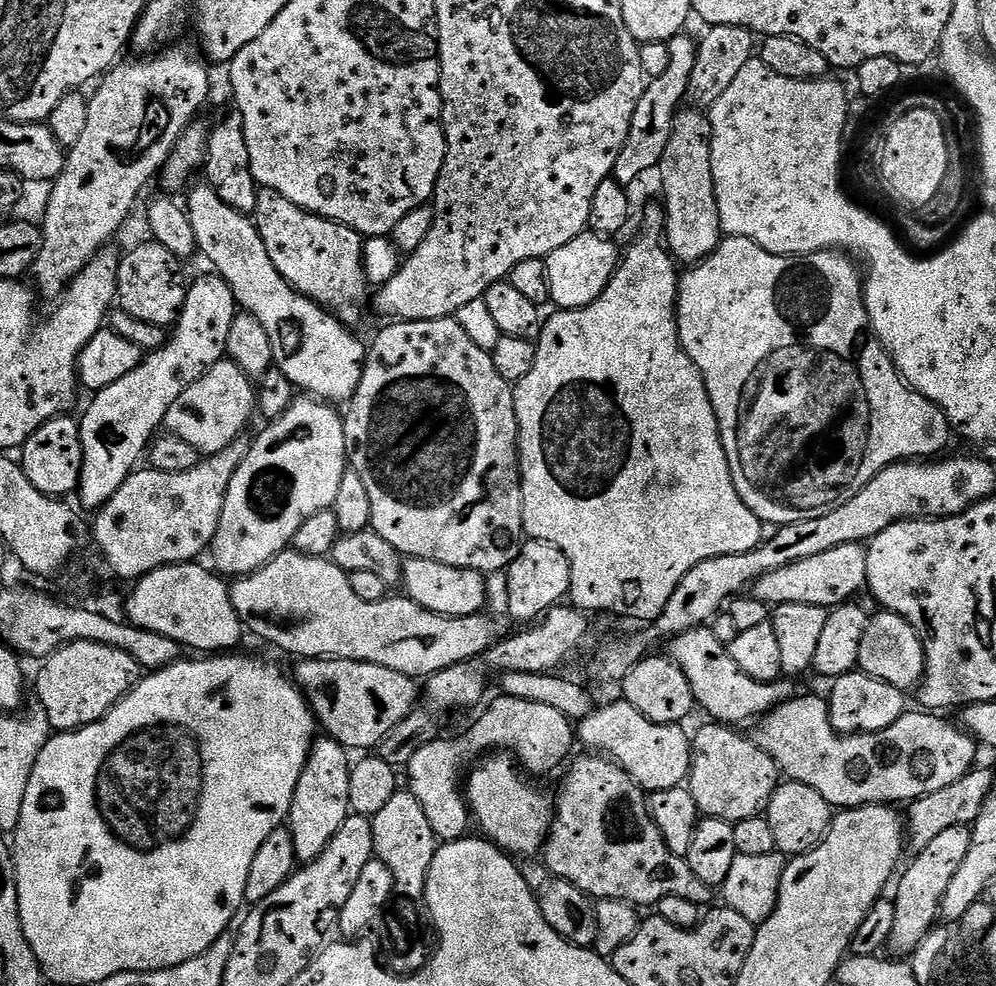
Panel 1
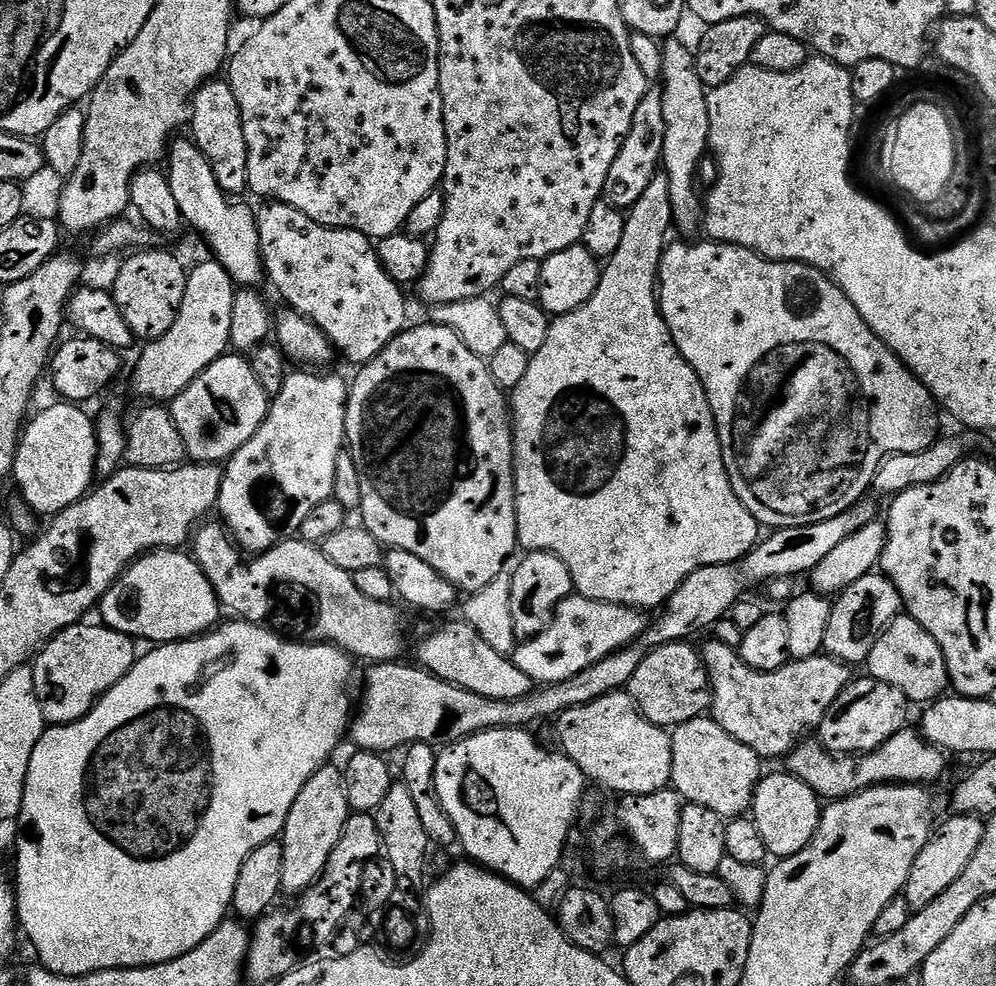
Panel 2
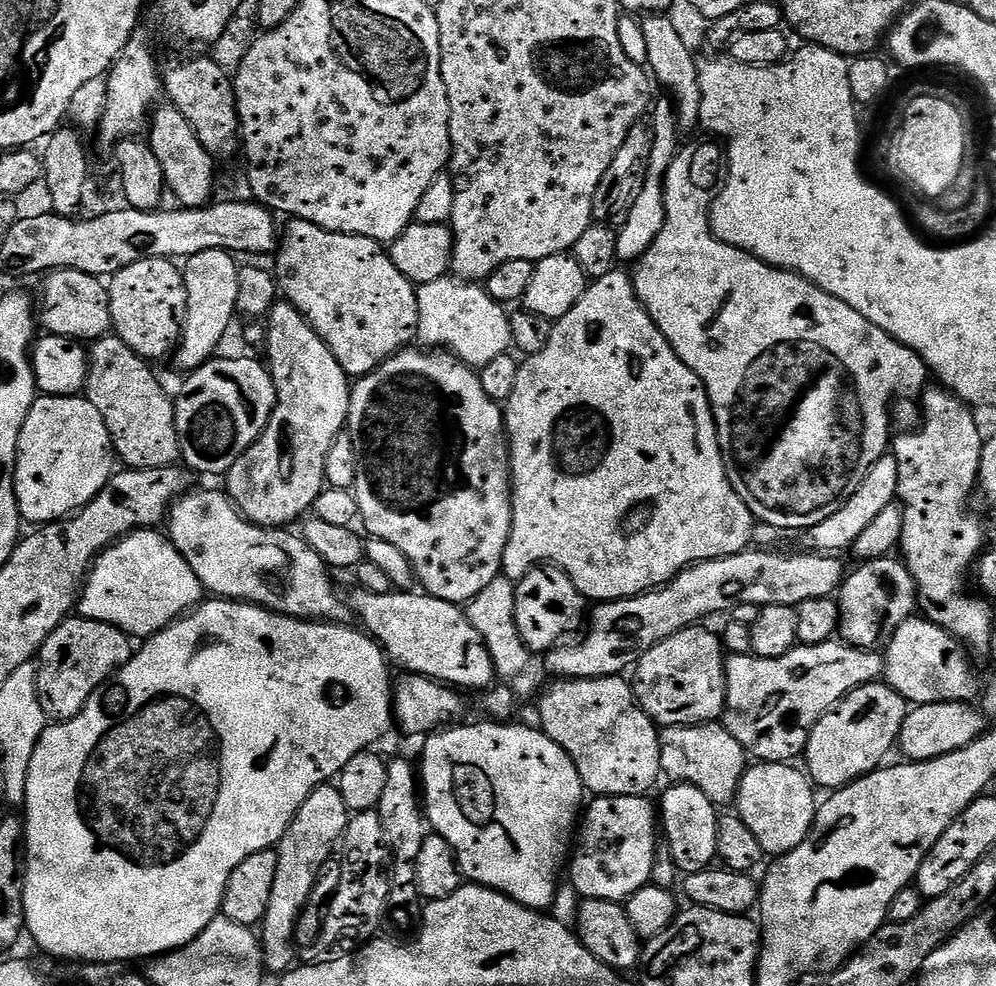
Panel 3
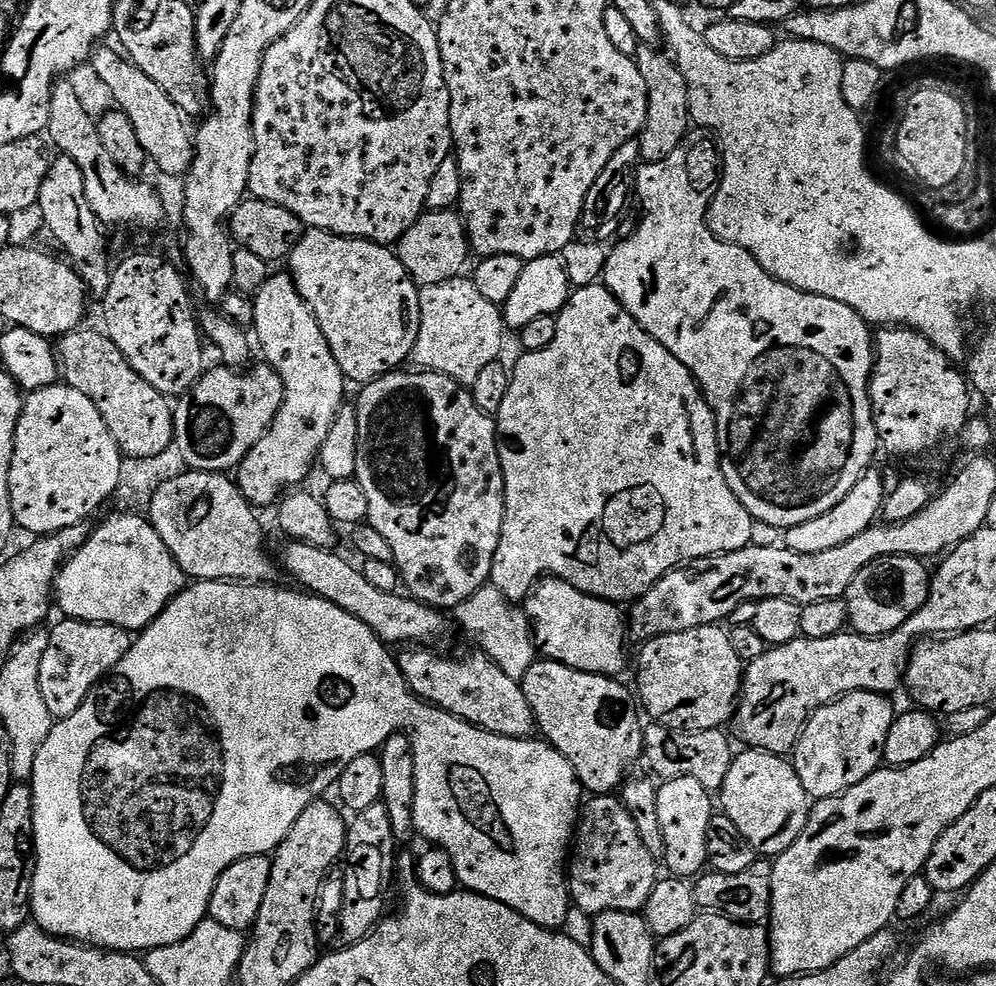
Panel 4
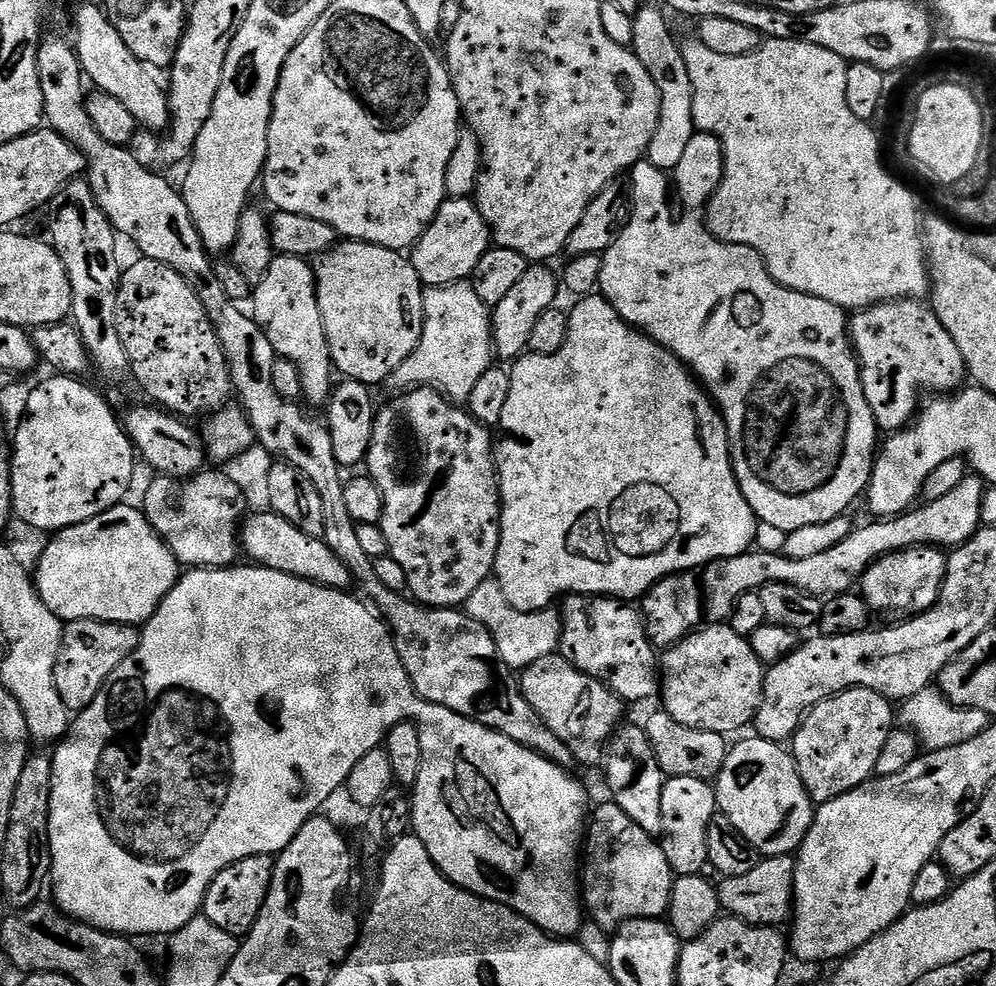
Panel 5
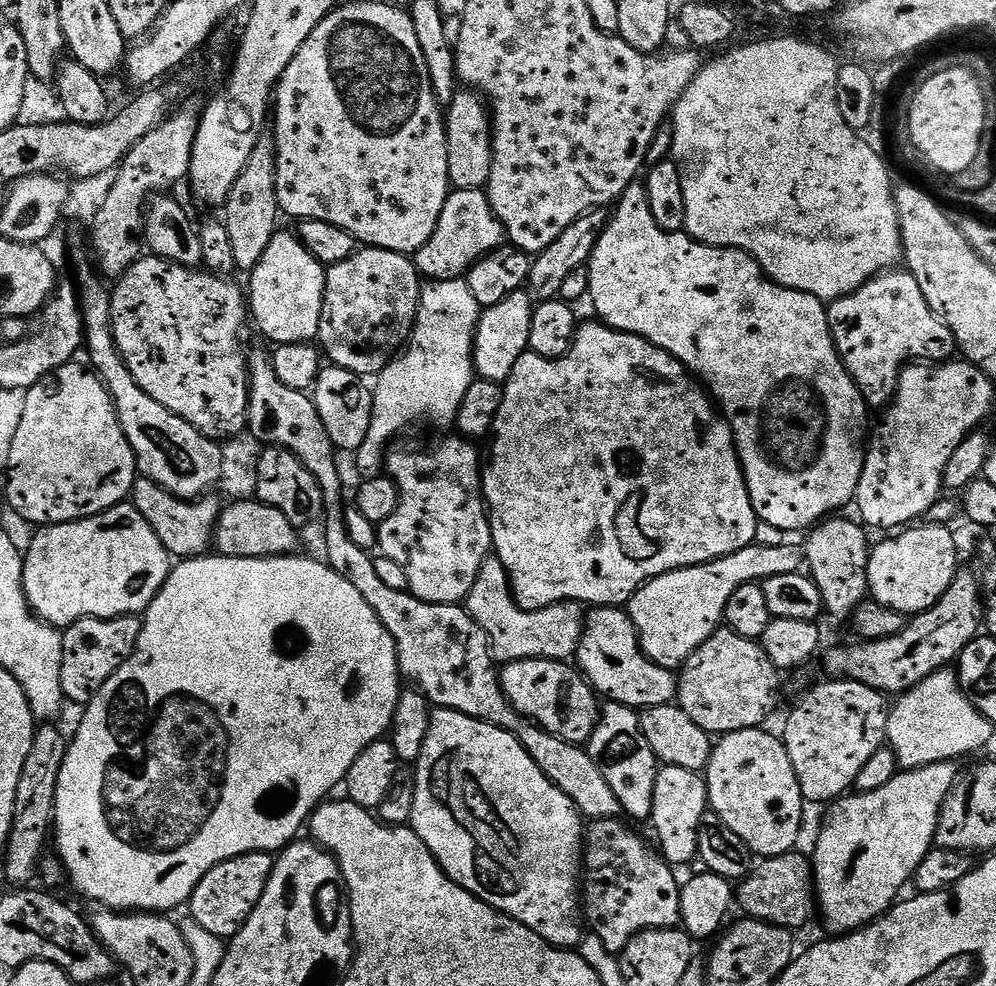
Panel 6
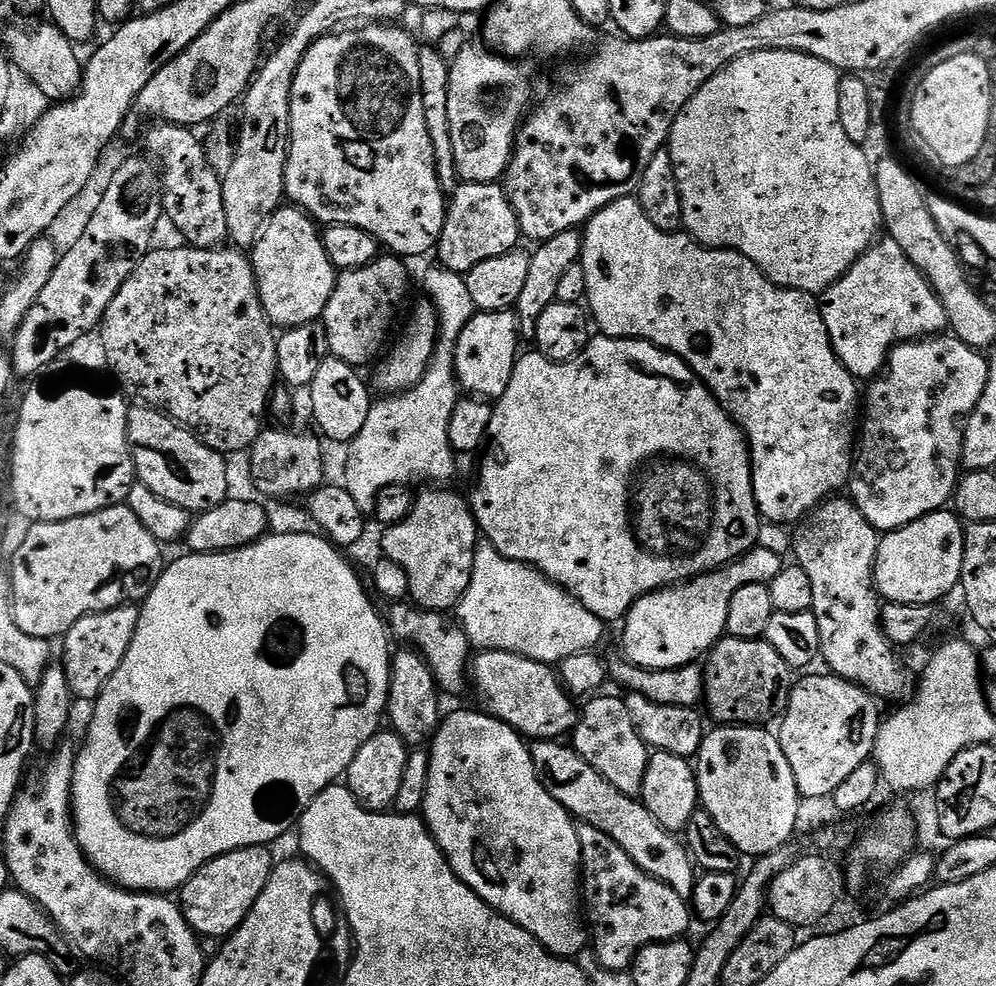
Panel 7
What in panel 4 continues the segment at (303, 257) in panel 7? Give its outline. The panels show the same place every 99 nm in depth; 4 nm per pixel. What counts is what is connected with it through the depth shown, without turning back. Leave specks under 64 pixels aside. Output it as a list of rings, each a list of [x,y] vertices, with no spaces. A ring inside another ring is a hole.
[[[269,275],[262,290],[255,293],[254,301],[255,343],[256,340],[260,343],[260,348],[264,351],[265,358],[268,359],[265,360],[267,367],[274,369],[284,384],[284,404],[272,420],[268,433],[248,451],[246,458],[234,472],[234,479],[240,485],[242,495],[253,506],[261,506],[260,504],[273,503],[272,505],[275,505],[289,490],[303,485],[300,483],[311,474],[312,467],[314,469],[317,467],[320,448],[326,442],[326,436],[330,434],[330,426],[334,426],[334,418],[346,404],[344,400],[346,378],[318,326],[312,307],[302,298],[291,275]]]

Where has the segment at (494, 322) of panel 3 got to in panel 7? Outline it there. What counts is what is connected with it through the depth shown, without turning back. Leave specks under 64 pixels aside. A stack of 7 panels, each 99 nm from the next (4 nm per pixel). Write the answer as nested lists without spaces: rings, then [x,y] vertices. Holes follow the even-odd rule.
[[[443,266],[435,267],[424,276],[424,288],[429,296],[427,299],[436,309],[438,321],[436,349],[426,374],[408,391],[377,399],[366,418],[366,426],[362,426],[360,433],[346,448],[348,461],[344,464],[342,484],[365,514],[375,513],[378,494],[386,486],[411,485],[412,480],[448,480],[456,472],[458,456],[450,446],[450,418],[454,415],[454,406],[462,399],[462,389],[456,379],[456,343],[478,310],[474,306],[474,298],[470,298],[470,289],[466,286],[464,276]]]

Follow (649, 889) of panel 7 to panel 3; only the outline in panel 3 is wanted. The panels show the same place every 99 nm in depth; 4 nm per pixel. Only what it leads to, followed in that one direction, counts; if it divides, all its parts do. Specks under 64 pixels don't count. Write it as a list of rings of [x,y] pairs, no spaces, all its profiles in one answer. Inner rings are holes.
[[[647,795],[598,796],[591,801],[592,805],[589,803],[583,809],[578,831],[574,836],[574,847],[570,852],[570,883],[583,899],[626,902],[635,892],[650,883],[658,847],[658,808],[648,799]]]

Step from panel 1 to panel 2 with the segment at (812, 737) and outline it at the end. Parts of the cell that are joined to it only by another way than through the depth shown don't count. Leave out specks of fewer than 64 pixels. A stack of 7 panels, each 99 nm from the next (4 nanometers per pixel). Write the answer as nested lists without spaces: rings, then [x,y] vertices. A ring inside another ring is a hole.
[[[905,730],[894,734],[882,746],[878,746],[873,752],[866,752],[854,756],[845,756],[835,752],[829,752],[823,744],[815,739],[808,738],[796,745],[794,751],[789,752],[786,757],[787,771],[796,776],[810,790],[814,790],[816,795],[825,801],[845,800],[848,796],[857,796],[865,788],[874,788],[881,784],[914,784],[917,786],[932,786],[932,783],[944,772],[945,753],[939,748],[935,748],[929,740],[924,739],[919,731]]]

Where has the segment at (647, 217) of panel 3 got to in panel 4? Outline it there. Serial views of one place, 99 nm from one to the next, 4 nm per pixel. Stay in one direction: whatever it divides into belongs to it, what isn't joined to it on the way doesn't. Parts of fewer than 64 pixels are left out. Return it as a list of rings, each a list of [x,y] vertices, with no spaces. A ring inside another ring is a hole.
[[[641,46],[634,57],[648,91],[648,121],[639,141],[641,155],[649,164],[664,160],[680,148],[690,131],[692,120],[690,90],[686,86],[686,78],[682,78],[682,70],[671,55],[667,51],[659,52],[660,50],[656,46]]]

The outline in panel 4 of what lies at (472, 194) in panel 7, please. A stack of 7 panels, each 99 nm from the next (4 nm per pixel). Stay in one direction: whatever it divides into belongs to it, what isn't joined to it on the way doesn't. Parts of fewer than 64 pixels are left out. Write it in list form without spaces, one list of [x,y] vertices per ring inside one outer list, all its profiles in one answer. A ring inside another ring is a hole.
[[[425,210],[414,226],[402,234],[394,251],[417,285],[455,280],[463,273],[460,271],[467,266],[470,257],[468,228],[464,224],[464,217],[456,210]]]

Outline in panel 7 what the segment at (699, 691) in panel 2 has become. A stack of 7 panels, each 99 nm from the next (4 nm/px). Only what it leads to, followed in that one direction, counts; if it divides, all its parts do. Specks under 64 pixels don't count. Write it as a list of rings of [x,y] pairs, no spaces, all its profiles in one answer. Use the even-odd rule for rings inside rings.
[[[725,635],[708,653],[703,669],[702,704],[708,707],[707,715],[712,715],[717,725],[764,726],[767,720],[775,721],[788,707],[788,696],[794,683],[793,669],[763,638],[747,640]]]

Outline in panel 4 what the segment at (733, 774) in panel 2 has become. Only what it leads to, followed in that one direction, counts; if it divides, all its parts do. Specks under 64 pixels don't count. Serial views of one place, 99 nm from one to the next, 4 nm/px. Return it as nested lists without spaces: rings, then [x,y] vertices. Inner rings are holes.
[[[655,722],[649,723],[644,729],[646,760],[652,763],[653,770],[657,772],[655,775],[664,780],[685,776],[698,778],[698,782],[710,790],[723,789],[734,759],[732,744],[726,733],[719,728],[705,732],[676,732]]]

